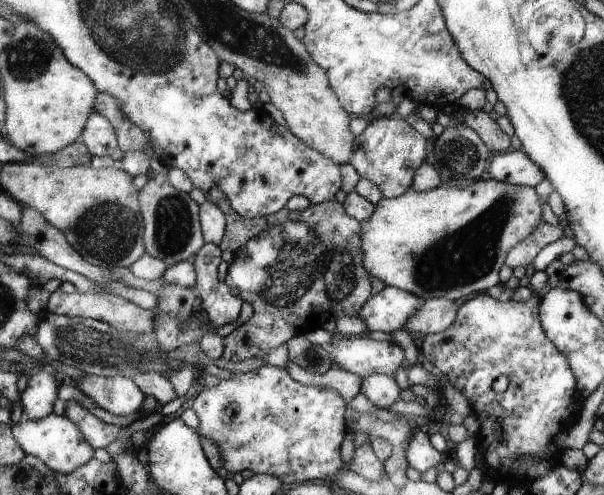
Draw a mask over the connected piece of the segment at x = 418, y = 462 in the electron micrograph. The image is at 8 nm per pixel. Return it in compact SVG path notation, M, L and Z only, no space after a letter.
M418 429L414 432L412 442L406 448L408 467L412 467L423 474L430 468L436 467L438 463L448 460L448 455L441 454L432 446L425 429Z

